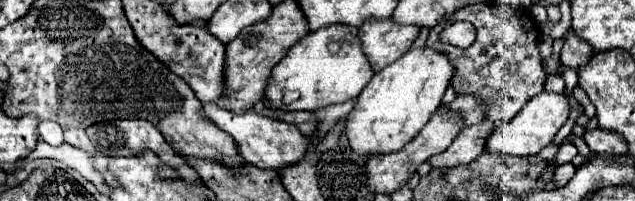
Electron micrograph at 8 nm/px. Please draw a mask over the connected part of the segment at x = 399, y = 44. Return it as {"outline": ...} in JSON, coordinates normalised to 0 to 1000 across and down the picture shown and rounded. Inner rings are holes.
{"outline":[[[583,95],[567,134],[567,204],[570,254],[583,303],[586,353],[602,353],[608,323],[620,313],[649,234],[652,194],[658,184],[661,134],[649,124],[624,124],[617,95],[592,104]]]}

